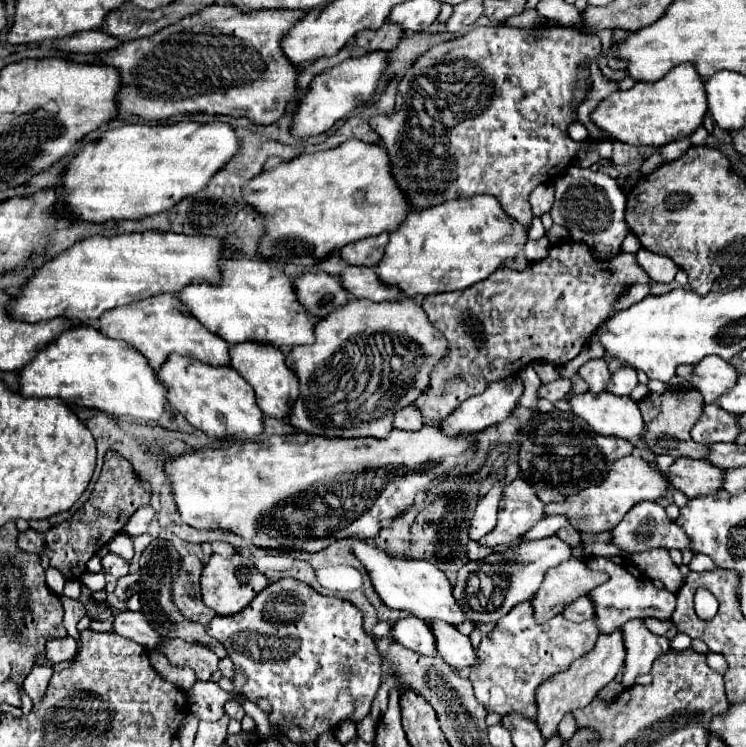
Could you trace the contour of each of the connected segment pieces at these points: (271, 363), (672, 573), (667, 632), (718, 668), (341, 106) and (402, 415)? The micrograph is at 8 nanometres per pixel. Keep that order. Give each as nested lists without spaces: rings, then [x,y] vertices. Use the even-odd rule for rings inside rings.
[[[241,342],[241,344],[235,344],[235,346],[229,348],[229,356],[231,356],[231,362],[229,364],[255,390],[255,398],[257,398],[259,410],[265,416],[287,418],[287,414],[291,412],[291,404],[295,402],[295,398],[299,394],[299,380],[287,368],[285,356],[275,346],[267,346],[267,344],[259,344],[259,342]]]
[[[647,550],[631,556],[631,560],[647,578],[659,578],[665,584],[665,590],[677,592],[683,584],[683,574],[673,564],[667,550]]]
[[[645,618],[645,626],[655,634],[655,636],[665,636],[665,638],[673,638],[677,634],[675,624],[671,620],[655,620],[655,618]]]
[[[707,652],[707,664],[709,664],[709,668],[713,668],[719,674],[725,674],[725,670],[727,670],[727,664],[725,664],[725,660],[723,660],[721,654]]]
[[[371,52],[361,58],[345,60],[329,70],[323,70],[319,76],[313,78],[309,90],[303,94],[299,106],[291,114],[291,132],[297,138],[317,136],[327,132],[337,120],[353,112],[363,102],[369,102],[377,90],[379,80],[387,70],[387,52]]]
[[[415,406],[399,410],[399,414],[395,414],[393,418],[393,428],[399,428],[399,430],[419,430],[421,426],[423,426],[423,418]]]

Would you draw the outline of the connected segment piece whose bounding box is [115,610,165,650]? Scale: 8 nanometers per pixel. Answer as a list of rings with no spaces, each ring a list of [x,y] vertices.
[[[123,610],[117,618],[115,618],[115,632],[135,640],[137,644],[141,644],[147,650],[155,650],[157,646],[161,646],[165,642],[163,636],[159,636],[147,622],[147,618],[141,612],[131,612],[131,610]]]

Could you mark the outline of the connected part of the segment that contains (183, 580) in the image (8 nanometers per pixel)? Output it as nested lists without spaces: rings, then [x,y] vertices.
[[[193,554],[183,556],[179,562],[179,574],[175,576],[175,584],[171,588],[171,600],[175,602],[175,606],[179,606],[185,618],[191,618],[191,622],[207,626],[215,618],[215,610],[207,608],[201,600],[201,588],[199,588],[201,570],[203,560],[199,556]]]

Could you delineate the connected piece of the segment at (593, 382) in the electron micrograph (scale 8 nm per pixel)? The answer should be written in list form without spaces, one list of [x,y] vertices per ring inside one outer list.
[[[595,358],[595,360],[585,362],[579,368],[579,374],[589,384],[591,392],[603,392],[605,390],[605,382],[611,378],[605,358]]]

